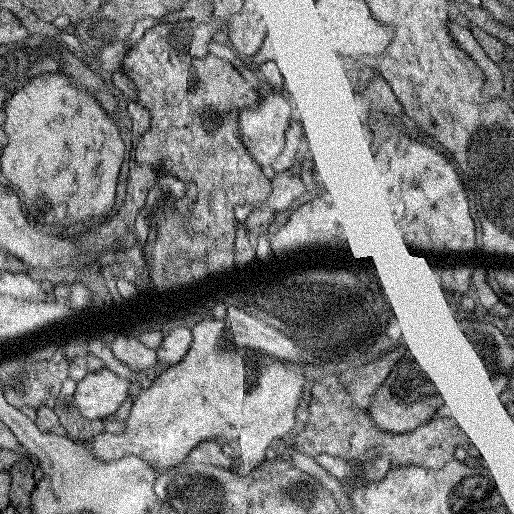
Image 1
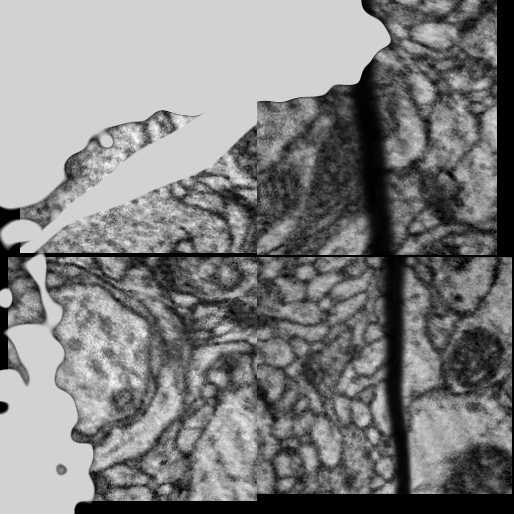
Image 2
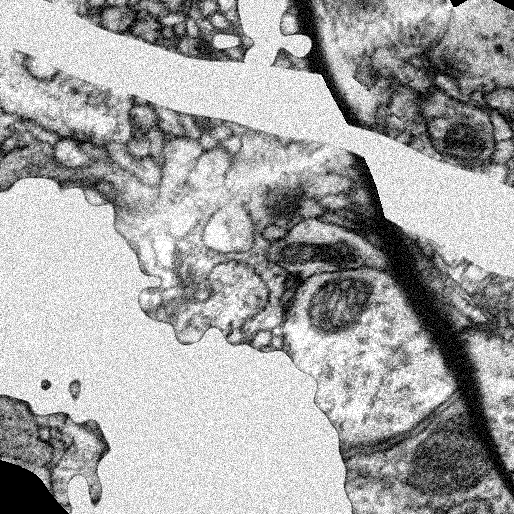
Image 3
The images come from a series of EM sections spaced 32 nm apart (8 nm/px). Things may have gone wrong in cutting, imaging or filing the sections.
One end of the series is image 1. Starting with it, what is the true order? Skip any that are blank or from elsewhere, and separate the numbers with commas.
1, 2, 3

